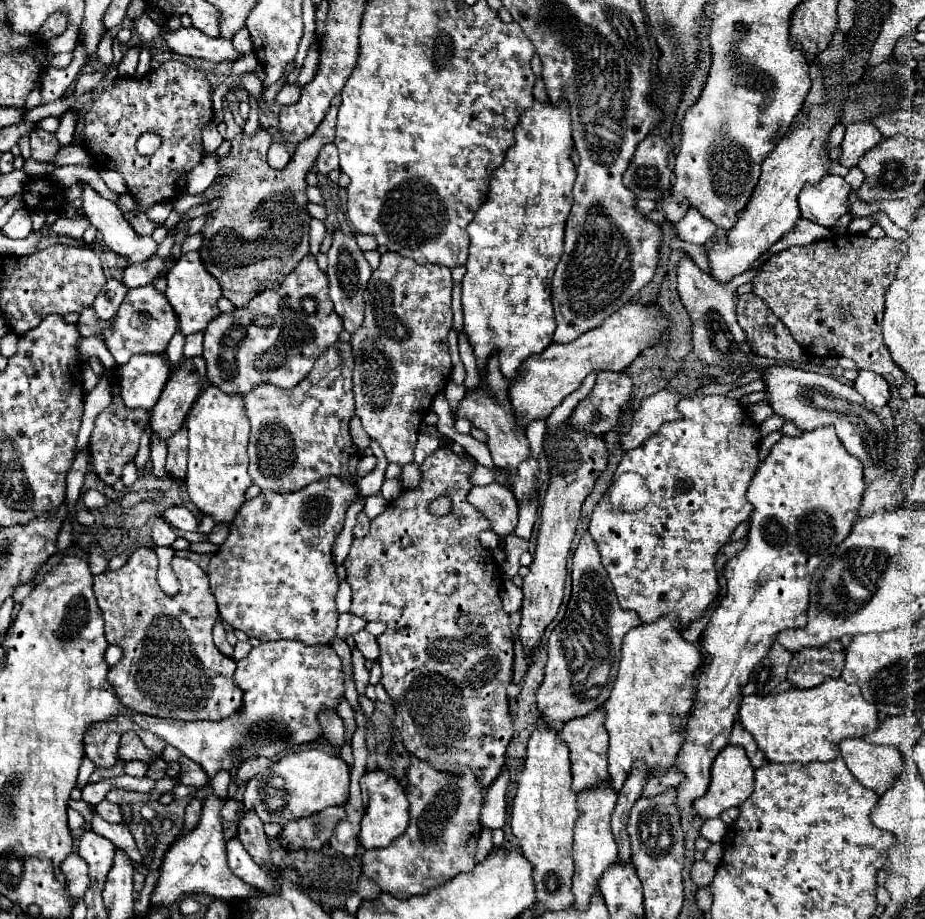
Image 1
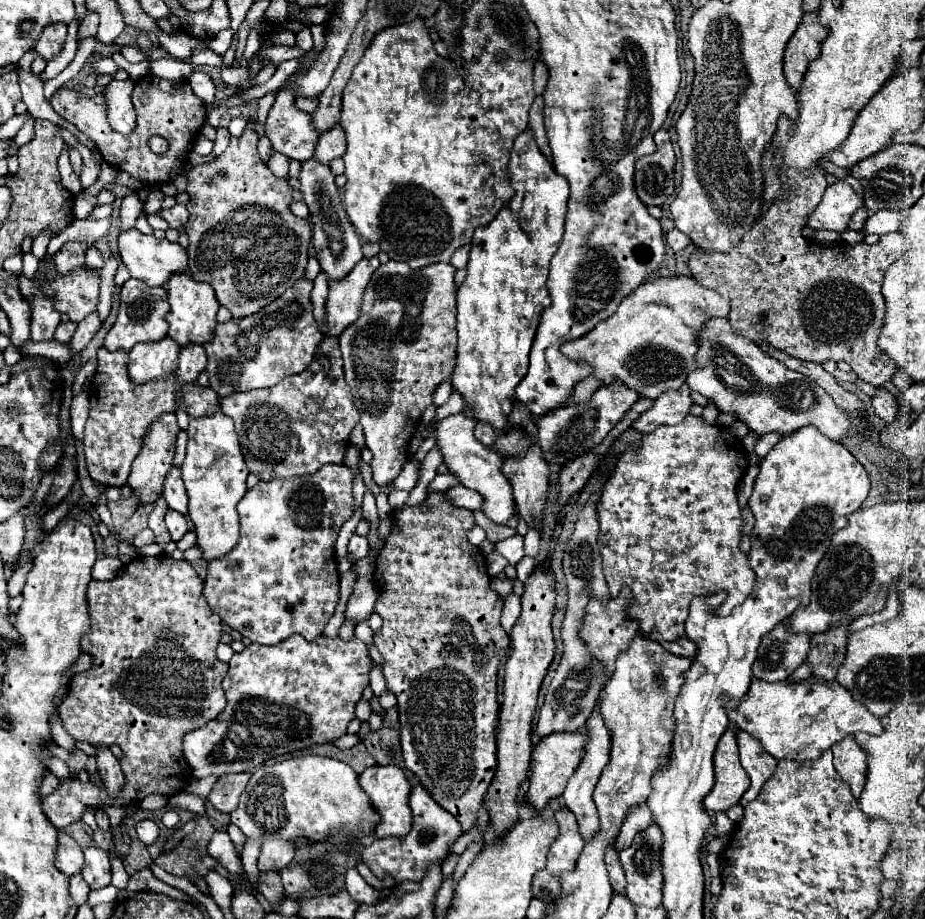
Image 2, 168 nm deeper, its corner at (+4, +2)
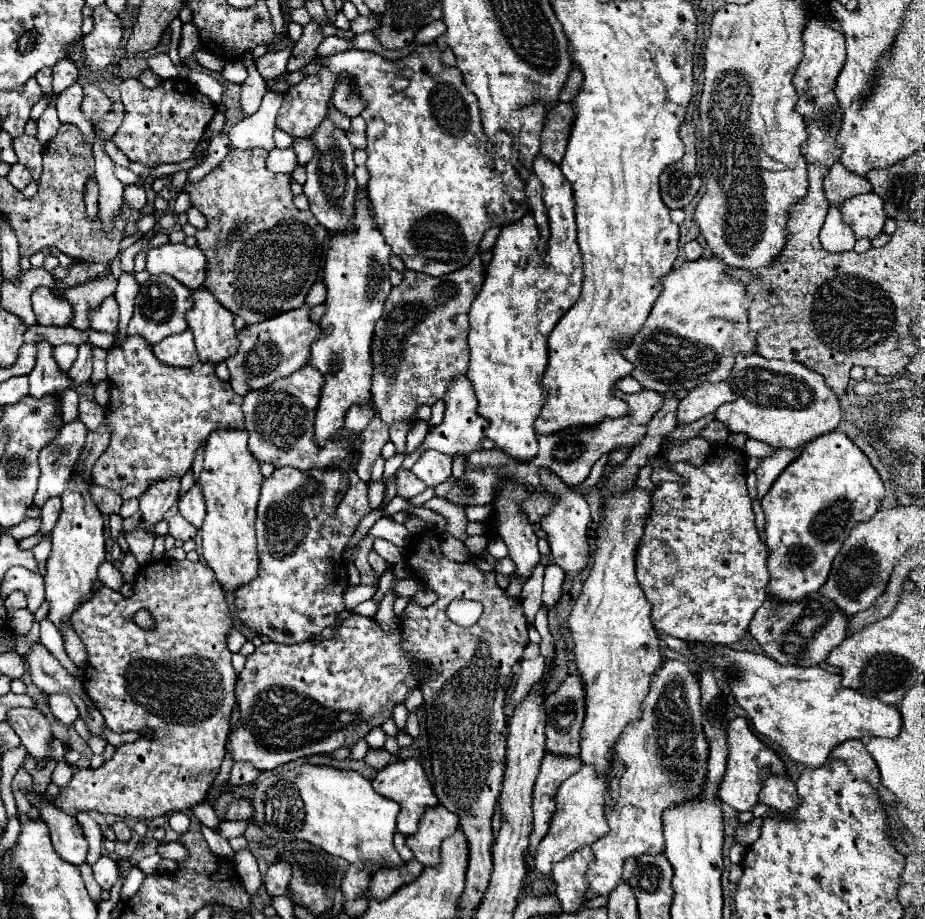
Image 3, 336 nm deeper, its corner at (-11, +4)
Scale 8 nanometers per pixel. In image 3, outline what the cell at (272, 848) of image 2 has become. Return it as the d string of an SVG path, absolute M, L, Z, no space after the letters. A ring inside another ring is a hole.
M276 861L274 865L270 865L270 869L266 873L266 879L264 879L264 885L266 885L266 891L268 891L270 899L286 895L290 875L292 875L292 867L288 863Z

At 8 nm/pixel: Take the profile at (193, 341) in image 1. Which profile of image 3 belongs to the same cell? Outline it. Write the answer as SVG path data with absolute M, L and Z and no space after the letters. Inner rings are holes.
M140 335L124 337L108 351L106 373L112 381L112 397L106 407L106 421L112 429L108 449L100 455L92 469L92 483L114 489L124 501L144 495L148 485L164 481L164 477L186 475L192 469L196 449L206 445L212 431L218 429L244 429L242 397L234 393L230 383L220 381L210 363L196 363L192 367L164 365L152 353L152 345Z

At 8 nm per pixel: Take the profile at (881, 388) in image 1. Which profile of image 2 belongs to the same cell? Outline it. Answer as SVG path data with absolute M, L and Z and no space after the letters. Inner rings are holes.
M877 387L877 389L875 389L875 395L871 397L871 405L873 405L875 413L879 415L879 419L883 419L883 421L887 421L887 423L897 417L899 403L897 403L897 399L895 399L889 391L885 391L883 387Z

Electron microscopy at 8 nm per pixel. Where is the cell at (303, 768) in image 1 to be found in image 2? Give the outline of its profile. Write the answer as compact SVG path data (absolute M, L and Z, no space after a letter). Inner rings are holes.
M305 755L279 763L263 763L253 771L237 809L231 813L231 821L251 839L307 837L311 841L323 841L331 831L347 829L351 831L351 841L355 841L359 831L361 835L373 831L379 815L371 807L369 797L359 787L357 773L349 765L331 757Z

